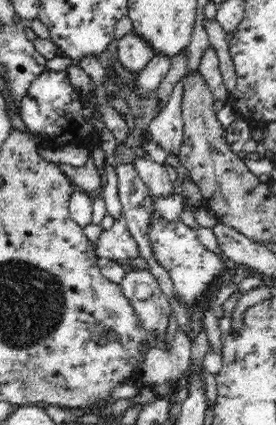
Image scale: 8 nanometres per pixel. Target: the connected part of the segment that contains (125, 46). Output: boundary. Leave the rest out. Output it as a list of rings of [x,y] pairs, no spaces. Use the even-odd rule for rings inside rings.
[[[131,32],[117,40],[117,62],[134,75],[140,73],[155,57],[154,49],[144,39]]]

